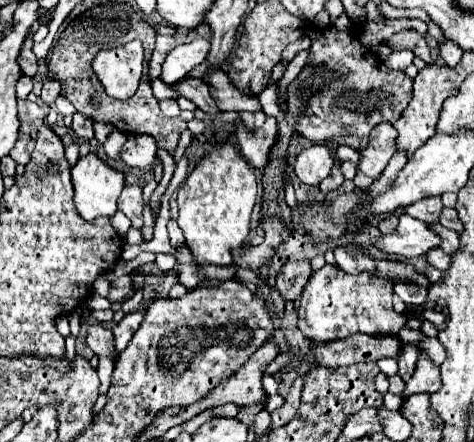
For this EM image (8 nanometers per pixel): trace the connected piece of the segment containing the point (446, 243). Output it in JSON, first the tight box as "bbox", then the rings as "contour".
{"bbox":[428,221,458,255],"contour":[[[436,221],[436,225],[434,223],[430,223],[428,225],[438,237],[440,237],[440,247],[444,249],[444,253],[448,253],[448,255],[452,255],[456,249],[458,249],[458,233],[454,233],[454,231],[450,231],[450,229],[446,229],[446,227],[442,227],[438,221]]]}

